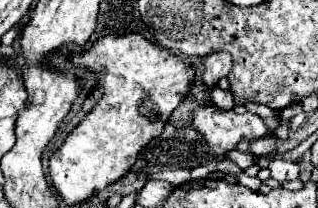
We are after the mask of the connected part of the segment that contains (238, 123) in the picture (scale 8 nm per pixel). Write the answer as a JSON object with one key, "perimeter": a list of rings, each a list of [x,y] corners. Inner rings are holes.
{"perimeter":[[[198,105],[192,113],[192,125],[200,135],[204,135],[208,153],[216,161],[222,161],[240,141],[254,141],[270,133],[258,115],[238,115],[216,105]]]}

